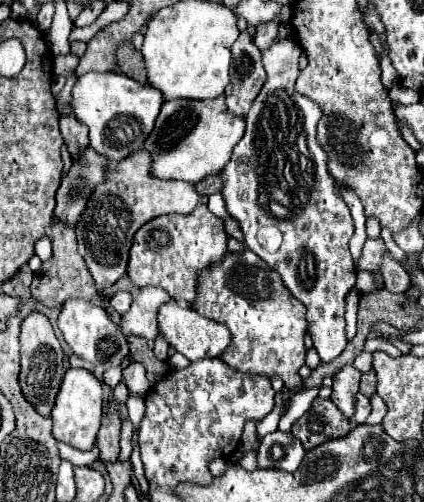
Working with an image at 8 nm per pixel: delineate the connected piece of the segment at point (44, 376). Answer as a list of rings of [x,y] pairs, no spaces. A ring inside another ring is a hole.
[[[30,312],[26,320],[22,320],[22,332],[20,332],[20,354],[22,354],[22,370],[20,370],[20,386],[22,392],[26,394],[28,402],[42,414],[50,416],[50,410],[54,406],[54,398],[58,394],[64,368],[62,368],[62,346],[56,338],[56,332],[48,320],[46,314],[42,312]]]

